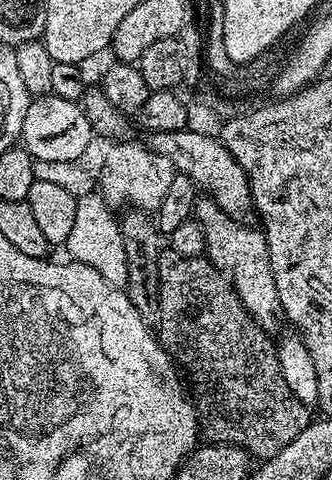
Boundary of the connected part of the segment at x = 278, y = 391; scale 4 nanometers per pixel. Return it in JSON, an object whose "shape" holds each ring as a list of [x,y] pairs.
{"shape":[[[164,251],[160,254],[160,315],[158,318],[158,340],[164,346],[169,357],[178,366],[179,372],[186,378],[187,388],[190,390],[190,396],[193,405],[196,407],[196,415],[200,418],[201,434],[209,442],[219,443],[222,445],[236,445],[240,449],[248,452],[249,458],[267,459],[274,455],[278,455],[280,451],[288,443],[298,438],[302,431],[306,430],[310,422],[309,406],[303,405],[298,399],[298,395],[294,395],[294,391],[290,391],[290,387],[286,387],[286,379],[282,379],[282,371],[278,363],[278,355],[276,354],[276,345],[271,341],[269,334],[256,322],[253,317],[248,314],[246,307],[238,299],[236,289],[232,286],[231,280],[217,266],[208,260],[207,256],[199,257],[178,257],[171,251]]]}

